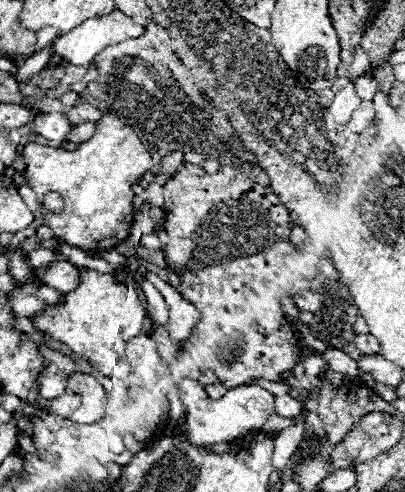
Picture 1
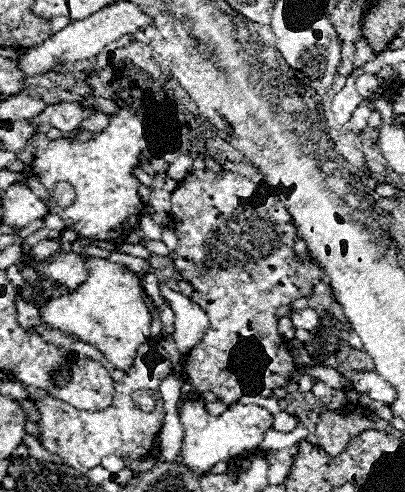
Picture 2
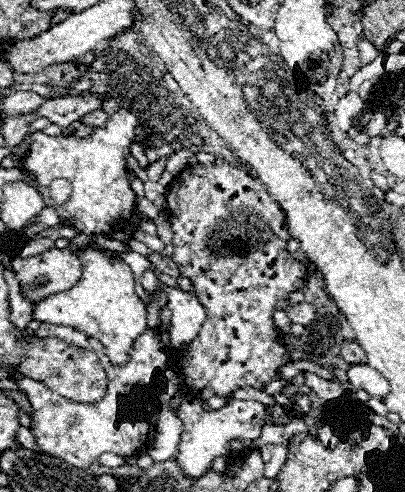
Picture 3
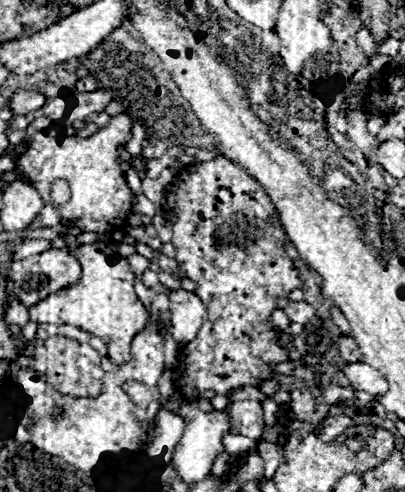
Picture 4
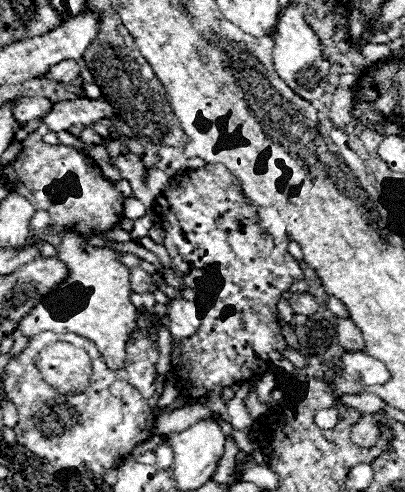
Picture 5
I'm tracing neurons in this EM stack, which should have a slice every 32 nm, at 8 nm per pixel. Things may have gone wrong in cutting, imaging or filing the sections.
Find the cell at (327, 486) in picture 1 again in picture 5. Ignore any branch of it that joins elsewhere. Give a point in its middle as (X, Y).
(362, 476)

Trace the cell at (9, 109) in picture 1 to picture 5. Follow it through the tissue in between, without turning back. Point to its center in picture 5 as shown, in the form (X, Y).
(29, 108)

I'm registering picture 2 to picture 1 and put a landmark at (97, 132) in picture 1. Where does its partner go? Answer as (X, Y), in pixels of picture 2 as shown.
(108, 123)

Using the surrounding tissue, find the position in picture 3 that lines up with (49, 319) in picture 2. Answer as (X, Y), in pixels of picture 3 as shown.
(45, 314)

